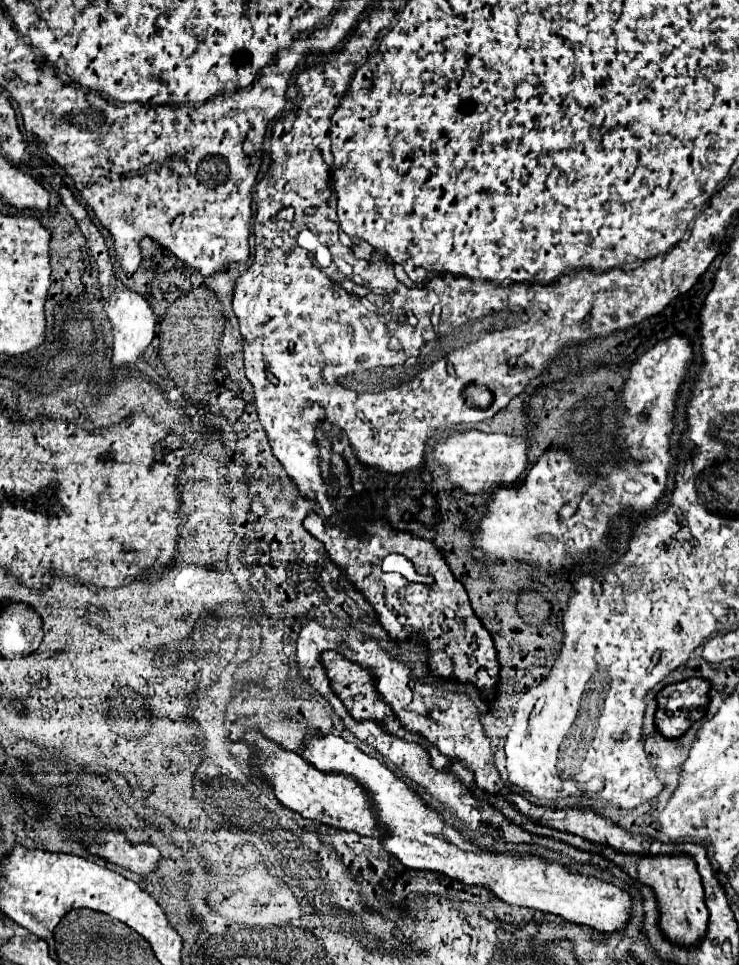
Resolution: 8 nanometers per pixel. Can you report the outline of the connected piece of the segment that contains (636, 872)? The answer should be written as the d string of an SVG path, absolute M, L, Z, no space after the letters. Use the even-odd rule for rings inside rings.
M558 831L558 841L564 841L580 851L588 851L588 853L600 853L606 861L612 861L614 865L618 865L624 873L628 873L632 879L636 879L642 885L648 885L654 891L656 897L656 905L660 911L660 919L658 925L664 933L664 937L680 947L698 947L698 943L704 939L706 929L708 929L708 907L704 903L704 889L702 889L702 881L700 875L696 871L696 863L692 863L692 859L688 859L688 855L658 855L658 857L638 857L638 855L620 855L616 851L610 851L608 847L602 847L598 851L596 843L590 841L582 841L580 837L568 835L568 833L560 833Z

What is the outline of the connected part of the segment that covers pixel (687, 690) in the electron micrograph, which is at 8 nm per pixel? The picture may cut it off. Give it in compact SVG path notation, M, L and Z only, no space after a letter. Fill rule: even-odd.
M686 679L680 683L666 685L658 695L658 709L654 715L656 729L668 737L680 737L686 729L704 717L706 713L706 695L710 683L704 679Z

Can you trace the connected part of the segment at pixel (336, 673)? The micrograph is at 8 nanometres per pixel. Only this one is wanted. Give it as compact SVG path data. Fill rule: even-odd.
M324 651L320 659L326 667L326 675L330 679L332 691L340 697L340 701L344 703L344 707L348 709L348 713L356 721L376 721L376 723L380 723L380 721L386 721L388 717L392 717L392 709L384 701L378 699L376 689L374 689L374 679L366 669L362 669L358 663L348 661L346 657L342 657L336 651Z

